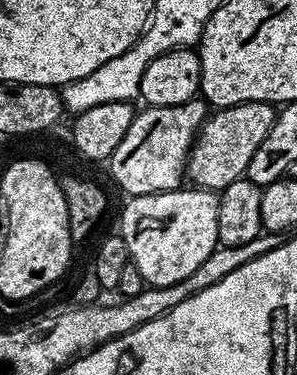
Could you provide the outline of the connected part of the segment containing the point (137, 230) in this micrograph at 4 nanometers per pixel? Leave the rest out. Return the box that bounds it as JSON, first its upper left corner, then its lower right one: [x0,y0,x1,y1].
[120,187,219,286]

